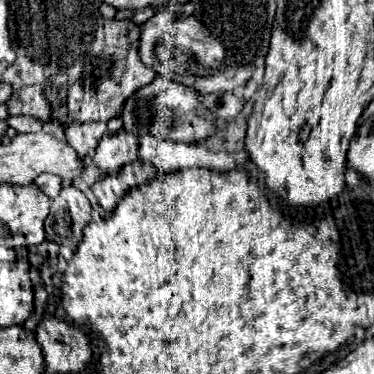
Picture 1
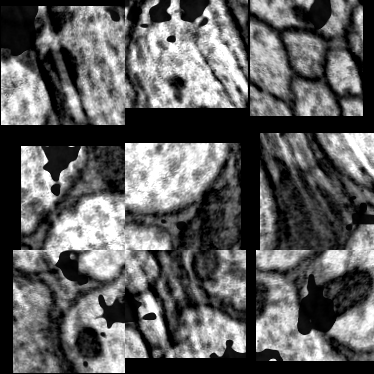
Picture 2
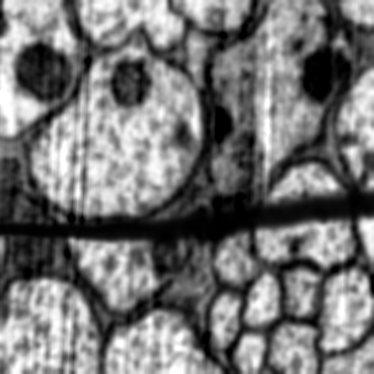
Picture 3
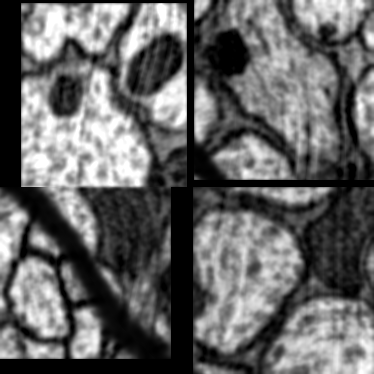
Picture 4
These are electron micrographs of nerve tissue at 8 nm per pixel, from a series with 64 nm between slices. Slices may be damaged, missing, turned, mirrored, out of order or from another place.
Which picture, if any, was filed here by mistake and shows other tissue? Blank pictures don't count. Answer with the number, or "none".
1

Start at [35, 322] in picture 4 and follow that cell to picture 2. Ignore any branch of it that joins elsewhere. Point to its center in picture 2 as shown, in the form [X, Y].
[257, 52]

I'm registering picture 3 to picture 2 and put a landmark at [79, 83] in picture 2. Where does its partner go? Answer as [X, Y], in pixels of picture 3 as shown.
[305, 99]

